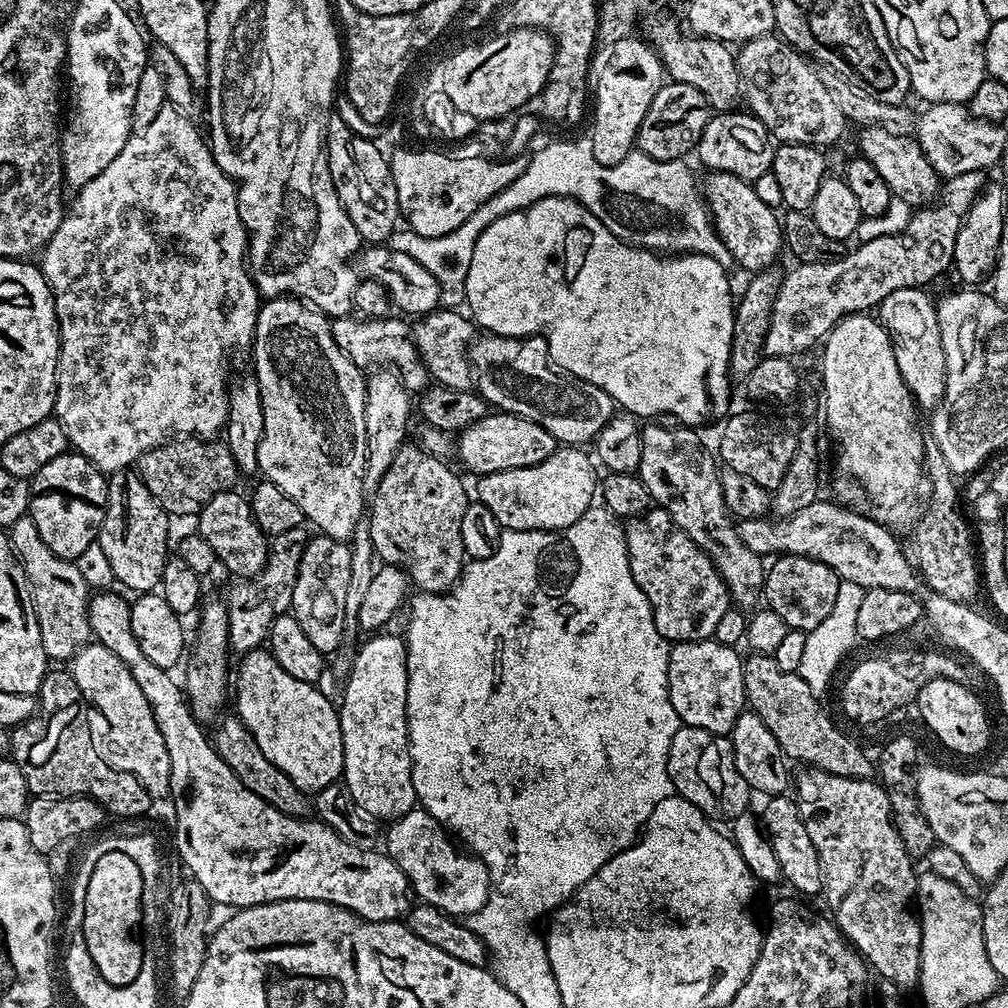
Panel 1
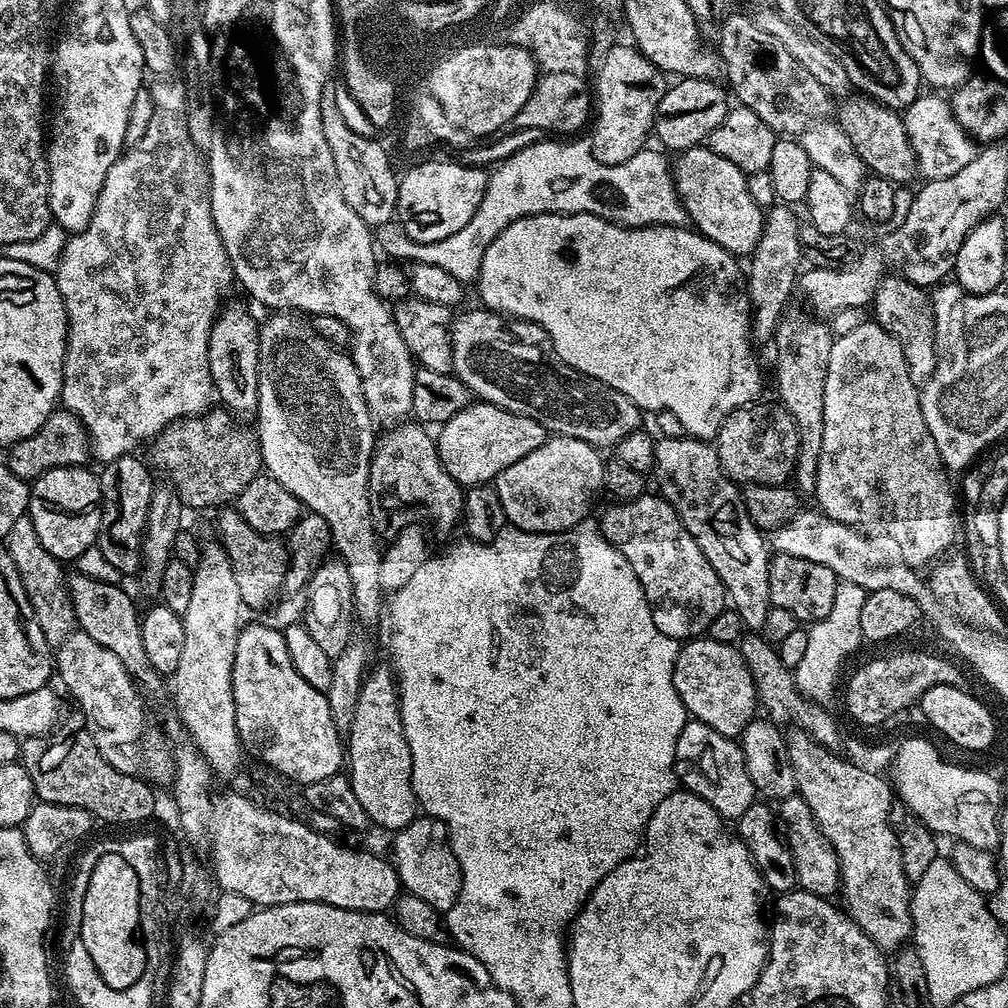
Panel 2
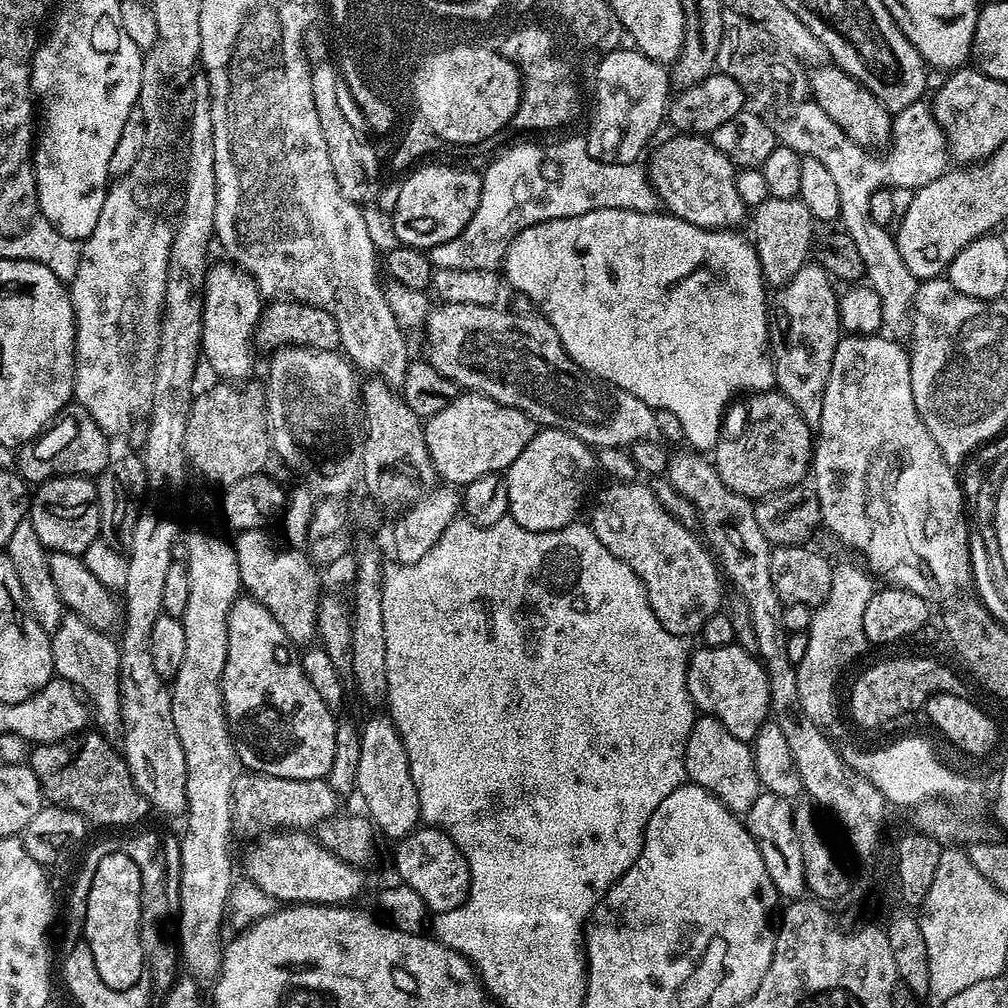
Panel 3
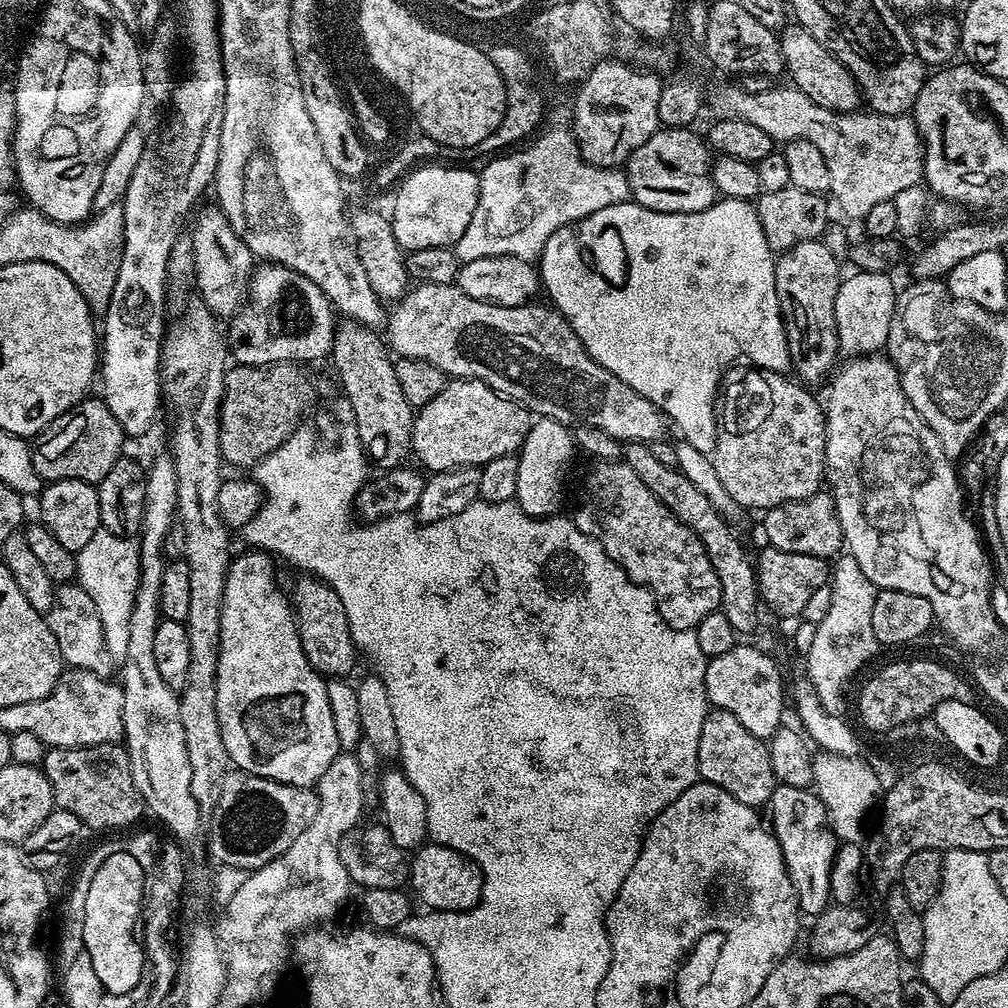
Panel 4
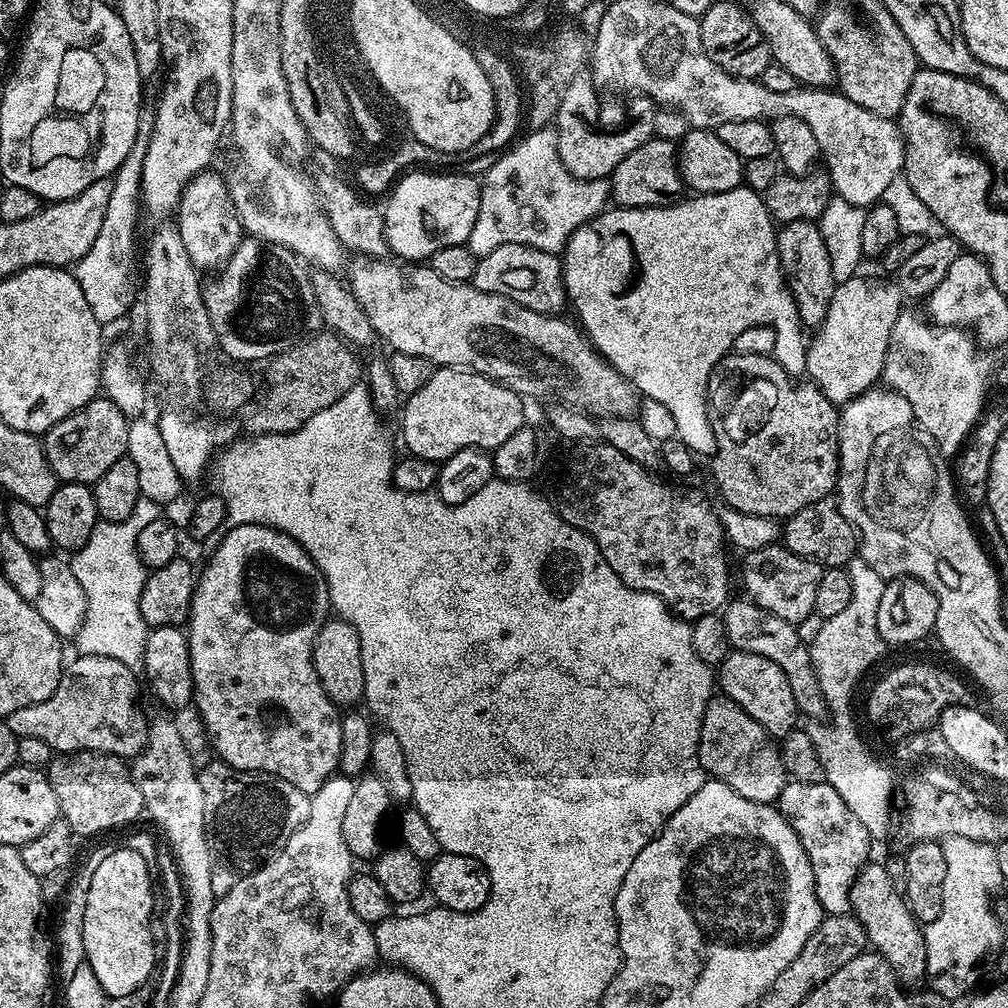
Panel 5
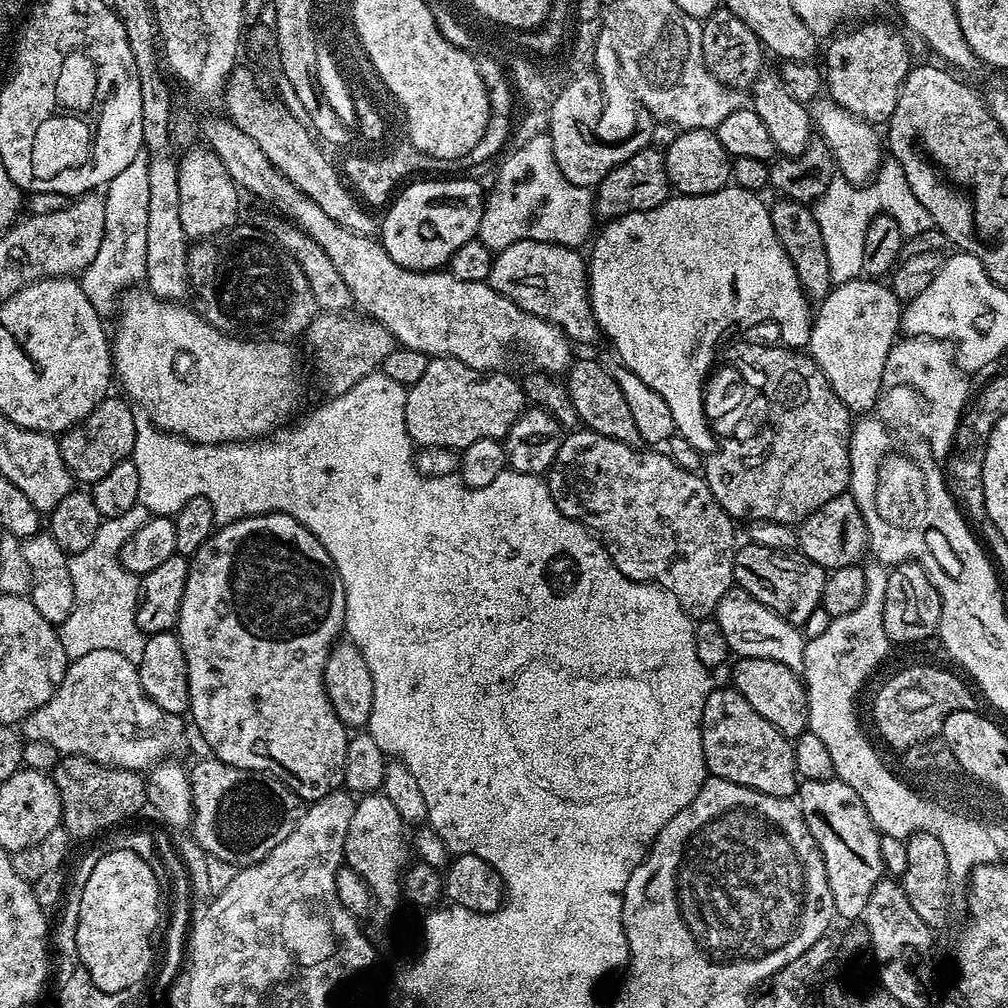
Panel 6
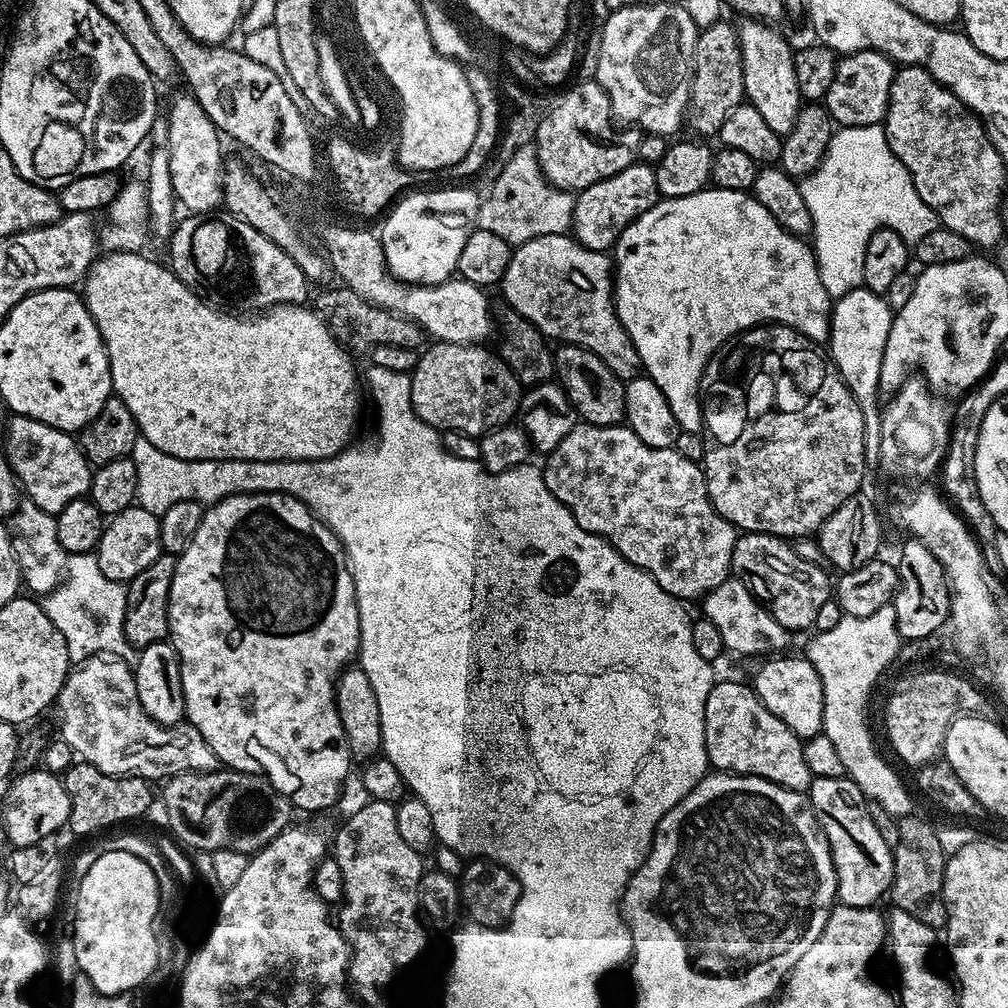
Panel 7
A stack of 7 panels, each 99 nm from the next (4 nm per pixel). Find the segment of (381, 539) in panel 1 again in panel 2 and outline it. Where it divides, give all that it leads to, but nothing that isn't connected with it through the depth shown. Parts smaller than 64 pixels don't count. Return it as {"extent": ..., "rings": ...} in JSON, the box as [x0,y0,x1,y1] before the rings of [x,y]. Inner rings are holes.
{"extent":[368,422,465,534],"rings":[[[401,422],[385,431],[388,433],[381,440],[379,437],[372,453],[372,465],[368,475],[368,501],[372,524],[380,534],[395,534],[404,528],[420,526],[425,523],[423,520],[429,520],[440,528],[448,528],[451,524],[459,525],[462,520],[465,489],[457,484],[454,477],[442,466],[433,433],[428,433],[431,431],[419,422],[408,423]]]}

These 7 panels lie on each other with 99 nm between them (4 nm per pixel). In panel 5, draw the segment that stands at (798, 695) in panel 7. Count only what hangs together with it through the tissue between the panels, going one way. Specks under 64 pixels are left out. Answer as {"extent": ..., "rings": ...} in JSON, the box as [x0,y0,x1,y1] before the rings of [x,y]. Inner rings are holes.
{"extent":[718,651,798,738],"rings":[[[733,651],[718,668],[718,688],[728,696],[754,722],[758,722],[774,738],[783,738],[797,727],[798,709],[794,702],[794,690],[790,690],[788,675],[770,658],[762,658],[762,654]]]}

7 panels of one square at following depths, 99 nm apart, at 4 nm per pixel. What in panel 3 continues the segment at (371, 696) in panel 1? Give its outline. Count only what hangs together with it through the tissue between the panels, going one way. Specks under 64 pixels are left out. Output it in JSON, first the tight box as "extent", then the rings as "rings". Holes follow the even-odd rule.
{"extent":[355,714,421,842],"rings":[[[381,714],[368,720],[359,729],[360,753],[356,767],[355,791],[364,799],[367,815],[377,829],[399,842],[421,823],[418,790],[410,774],[410,762],[400,741],[400,731],[387,715]]]}

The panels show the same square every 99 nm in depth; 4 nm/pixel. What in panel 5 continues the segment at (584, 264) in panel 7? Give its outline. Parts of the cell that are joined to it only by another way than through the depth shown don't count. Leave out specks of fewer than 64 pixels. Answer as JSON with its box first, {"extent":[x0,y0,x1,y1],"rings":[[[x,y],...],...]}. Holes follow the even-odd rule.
{"extent":[470,244,566,314],"rings":[[[503,244],[502,246],[498,246],[498,250],[490,250],[490,254],[479,257],[476,262],[476,273],[474,273],[474,275],[472,276],[470,283],[472,287],[477,288],[478,290],[482,290],[483,292],[496,292],[500,296],[510,298],[514,302],[518,302],[522,306],[526,306],[527,308],[529,308],[530,310],[534,310],[535,312],[560,314],[563,313],[562,310],[564,308],[564,304],[566,308],[566,293],[564,291],[564,265],[562,263],[561,257],[557,255],[557,253],[543,252],[542,250],[531,248],[530,246],[526,246],[525,244]]]}

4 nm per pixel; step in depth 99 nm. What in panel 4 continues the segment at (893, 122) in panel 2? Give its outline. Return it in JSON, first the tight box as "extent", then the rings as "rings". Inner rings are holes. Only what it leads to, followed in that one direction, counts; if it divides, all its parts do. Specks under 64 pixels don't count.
{"extent":[779,26,862,112],"rings":[[[788,26],[779,33],[780,49],[784,59],[784,72],[789,76],[791,87],[798,89],[810,102],[818,102],[818,106],[826,106],[826,110],[835,112],[855,112],[861,107],[862,97],[855,78],[845,70],[842,62],[834,58],[814,38],[799,26]]]}

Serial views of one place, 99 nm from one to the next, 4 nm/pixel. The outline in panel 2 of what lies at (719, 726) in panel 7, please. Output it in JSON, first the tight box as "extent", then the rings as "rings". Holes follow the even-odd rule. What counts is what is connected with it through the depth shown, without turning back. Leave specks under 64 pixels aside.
{"extent":[676,719,758,822],"rings":[[[689,719],[682,734],[678,734],[676,775],[687,791],[710,802],[717,814],[728,822],[739,821],[758,796],[754,782],[750,782],[750,770],[746,770],[746,758],[739,743],[731,736],[718,734],[718,730],[700,720]]]}

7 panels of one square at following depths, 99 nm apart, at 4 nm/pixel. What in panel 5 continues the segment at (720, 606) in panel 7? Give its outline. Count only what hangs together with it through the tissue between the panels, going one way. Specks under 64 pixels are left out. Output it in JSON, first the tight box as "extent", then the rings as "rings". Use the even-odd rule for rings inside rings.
{"extent":[722,598,826,716],"rings":[[[747,598],[735,600],[733,599],[722,612],[733,649],[737,652],[762,654],[762,658],[770,658],[770,662],[777,664],[788,675],[790,690],[794,690],[797,709],[803,715],[804,712],[808,716],[825,715],[826,705],[812,665],[812,654],[809,645],[802,643],[798,638],[796,625],[770,614],[770,610],[752,603]]]}

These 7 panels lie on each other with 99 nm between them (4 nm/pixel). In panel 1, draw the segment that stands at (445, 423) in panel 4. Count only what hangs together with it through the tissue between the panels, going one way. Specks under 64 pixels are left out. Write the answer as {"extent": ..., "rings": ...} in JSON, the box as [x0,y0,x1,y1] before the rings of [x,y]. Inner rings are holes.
{"extent":[459,411,558,477],"rings":[[[493,411],[483,416],[474,426],[465,432],[459,433],[460,460],[472,472],[477,472],[477,477],[489,476],[491,472],[514,470],[515,468],[529,468],[535,464],[546,462],[550,454],[554,454],[558,441],[538,422],[530,422],[521,416],[509,412]]]}

